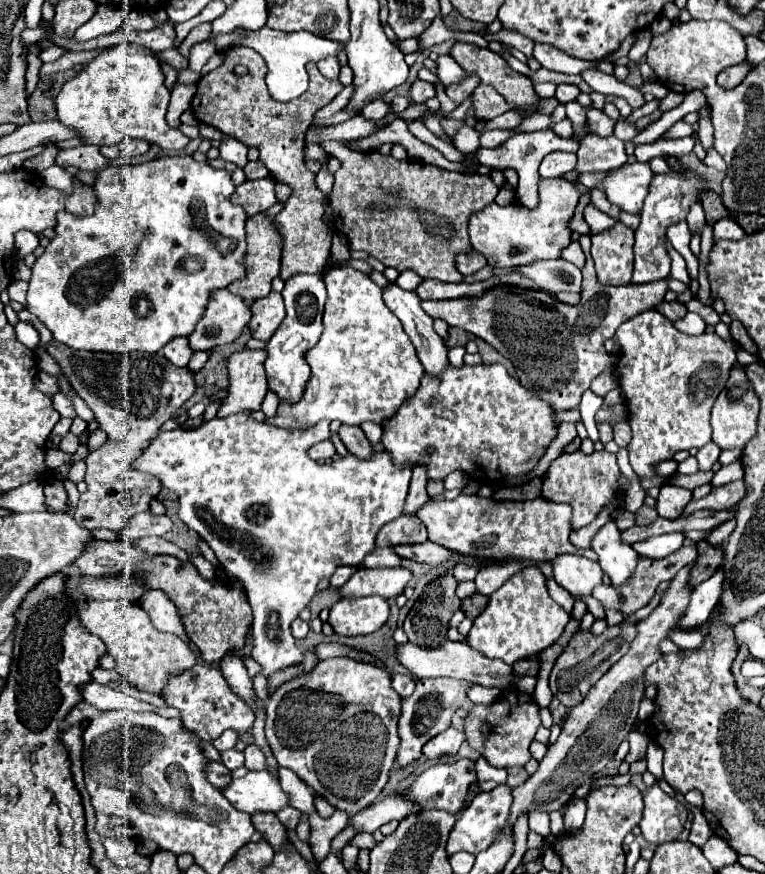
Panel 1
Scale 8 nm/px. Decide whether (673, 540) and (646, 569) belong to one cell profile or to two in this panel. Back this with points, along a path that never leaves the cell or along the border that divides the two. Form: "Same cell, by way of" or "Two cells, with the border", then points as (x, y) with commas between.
Two cells, with the border (639, 555), (650, 559), (661, 559), (669, 556), (669, 554), (673, 554), (673, 552), (684, 546)

